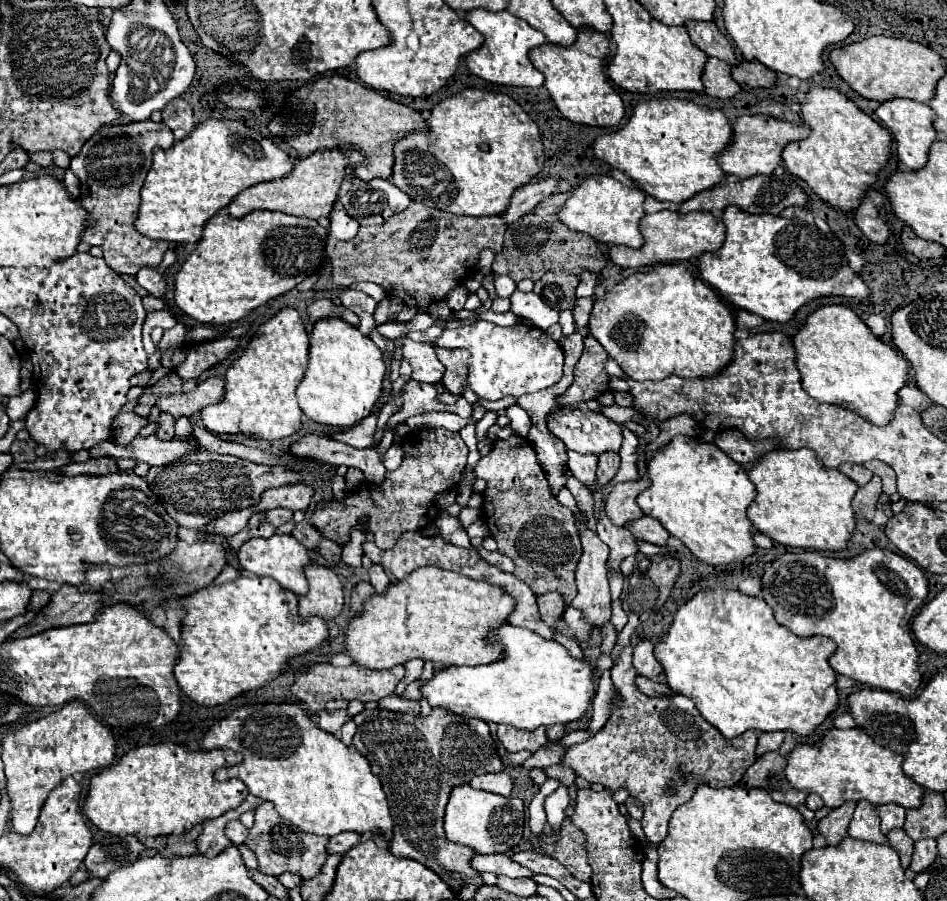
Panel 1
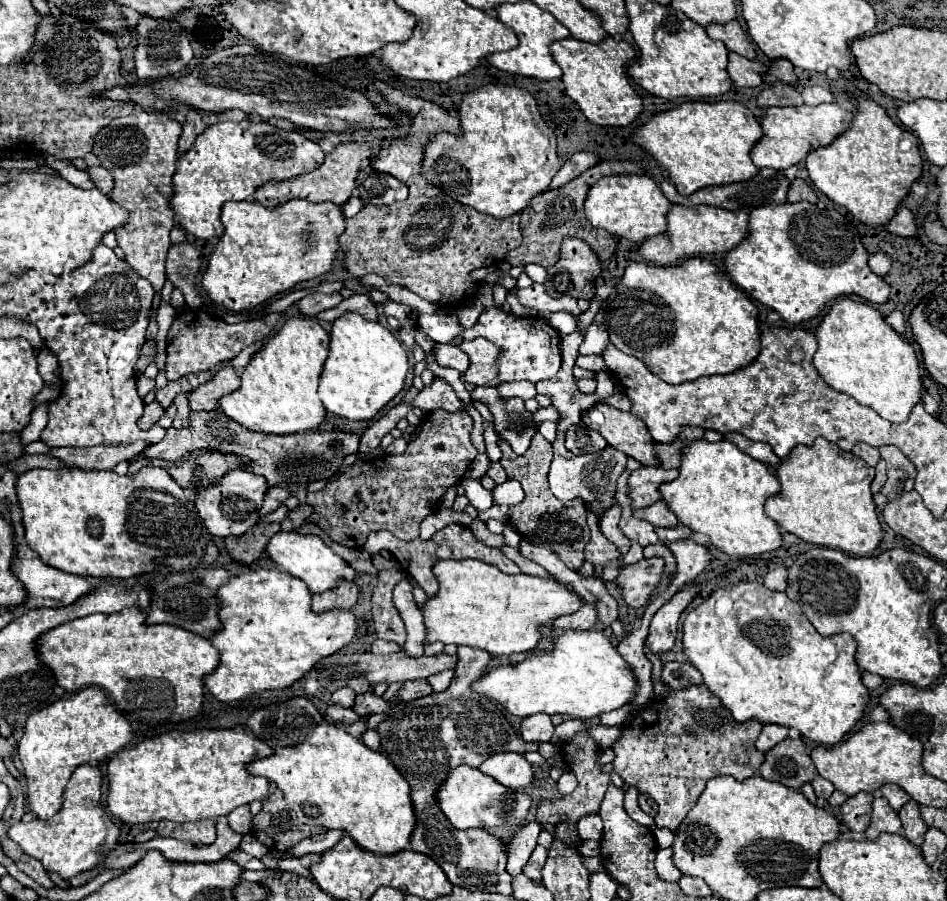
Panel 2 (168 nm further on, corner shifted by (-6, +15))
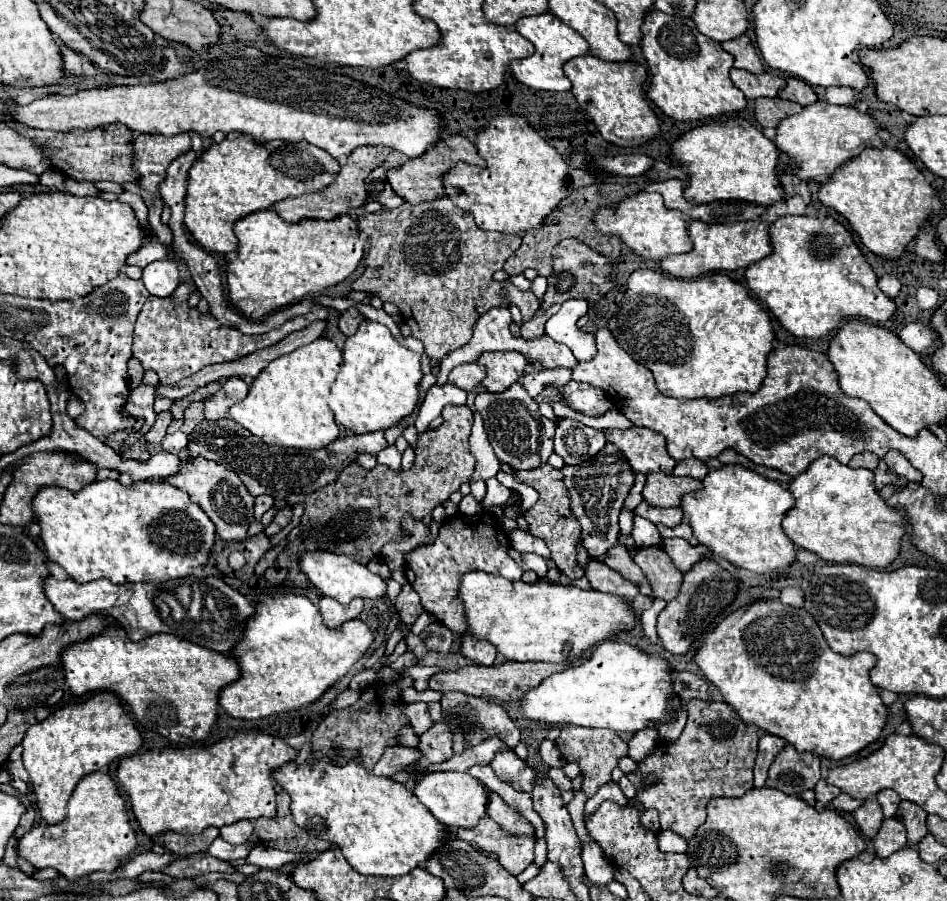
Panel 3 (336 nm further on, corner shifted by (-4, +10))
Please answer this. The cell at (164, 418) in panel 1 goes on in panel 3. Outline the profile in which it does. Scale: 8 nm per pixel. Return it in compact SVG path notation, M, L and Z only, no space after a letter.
M191 402L191 406L185 410L181 432L191 434L201 420L203 420L203 402Z

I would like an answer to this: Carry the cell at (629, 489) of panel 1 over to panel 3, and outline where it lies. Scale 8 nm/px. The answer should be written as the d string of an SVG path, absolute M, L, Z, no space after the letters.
M651 472L647 474L647 482L643 488L643 500L659 508L679 506L681 494L697 490L697 488L699 488L697 478L689 478L689 476L677 478L663 472Z

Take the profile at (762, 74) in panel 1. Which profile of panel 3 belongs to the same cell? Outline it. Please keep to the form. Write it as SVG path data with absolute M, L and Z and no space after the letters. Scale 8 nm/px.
M785 78L787 86L783 90L779 90L779 96L781 98L787 98L787 100L795 100L799 102L801 106L807 106L807 104L813 104L817 100L815 92L811 90L809 84L797 80L797 78Z

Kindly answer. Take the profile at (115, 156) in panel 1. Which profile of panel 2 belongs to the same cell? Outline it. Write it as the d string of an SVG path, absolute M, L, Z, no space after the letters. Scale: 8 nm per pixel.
M135 111L127 117L117 117L105 127L93 145L93 153L101 165L111 171L115 189L111 199L129 211L127 225L115 231L117 243L125 253L125 261L149 283L155 291L163 289L165 283L165 257L171 245L169 233L173 227L173 209L169 197L173 197L173 173L177 169L177 141L181 125L169 119L167 113L145 113Z

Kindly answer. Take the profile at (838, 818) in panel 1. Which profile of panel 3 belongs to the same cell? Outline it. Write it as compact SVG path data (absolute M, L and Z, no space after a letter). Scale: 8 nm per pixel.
M867 798L861 808L857 808L853 812L853 818L855 818L855 824L857 828L867 836L867 838L873 838L881 826L881 820L883 820L883 812L881 812L881 806L875 798Z

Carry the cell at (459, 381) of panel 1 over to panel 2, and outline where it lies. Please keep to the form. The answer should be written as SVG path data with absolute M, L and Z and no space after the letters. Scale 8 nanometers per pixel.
M473 339L473 341L463 341L461 351L465 351L471 359L471 365L465 373L465 381L473 385L491 385L497 387L501 385L497 381L497 353L501 353L491 341L485 339Z

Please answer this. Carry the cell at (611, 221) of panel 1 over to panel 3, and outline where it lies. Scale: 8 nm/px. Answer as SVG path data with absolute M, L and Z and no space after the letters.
M637 192L635 196L623 198L615 208L599 206L593 216L593 226L601 234L619 236L635 254L655 262L665 256L691 250L691 240L687 238L687 218L683 220L683 214L679 210L665 208L661 194Z

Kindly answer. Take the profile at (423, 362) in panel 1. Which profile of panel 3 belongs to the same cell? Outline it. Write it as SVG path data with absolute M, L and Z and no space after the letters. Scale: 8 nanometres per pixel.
M475 362L455 366L449 372L449 384L455 384L455 386L459 386L463 390L471 390L471 388L479 386L479 382L483 378L485 378L485 370L483 370L483 366L475 364Z

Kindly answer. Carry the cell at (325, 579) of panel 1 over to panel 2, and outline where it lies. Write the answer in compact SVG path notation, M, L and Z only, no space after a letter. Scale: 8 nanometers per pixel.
M341 581L337 589L313 595L313 611L323 613L331 609L351 609L357 603L357 597L359 597L357 585L349 581Z

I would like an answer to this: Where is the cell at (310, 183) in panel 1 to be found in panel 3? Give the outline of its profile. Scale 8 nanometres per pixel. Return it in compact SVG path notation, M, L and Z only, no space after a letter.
M361 146L357 150L353 150L345 162L341 164L341 170L335 174L335 180L319 190L319 192L311 192L311 194L301 194L301 196L295 196L295 198L285 198L285 200L279 200L273 204L273 212L277 216L281 216L283 220L287 222L297 222L297 220L303 220L303 218L321 218L321 220L331 220L331 218L337 218L339 214L347 214L349 210L355 210L359 206L365 204L367 200L367 192L365 192L365 178L367 174L381 166L387 156L389 156L389 148L383 148L383 146Z

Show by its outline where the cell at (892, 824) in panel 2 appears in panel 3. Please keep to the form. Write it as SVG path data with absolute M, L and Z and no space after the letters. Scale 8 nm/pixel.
M885 818L877 836L873 838L873 846L875 846L875 854L879 858L887 858L891 856L895 850L899 850L903 844L907 844L905 838L905 826L895 820L895 818Z

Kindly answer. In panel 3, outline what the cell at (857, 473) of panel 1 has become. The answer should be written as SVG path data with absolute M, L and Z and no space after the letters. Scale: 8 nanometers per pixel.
M859 452L859 454L855 454L855 456L851 458L849 466L851 466L851 468L867 468L867 470L875 470L877 462L879 462L879 458L877 458L873 452Z

